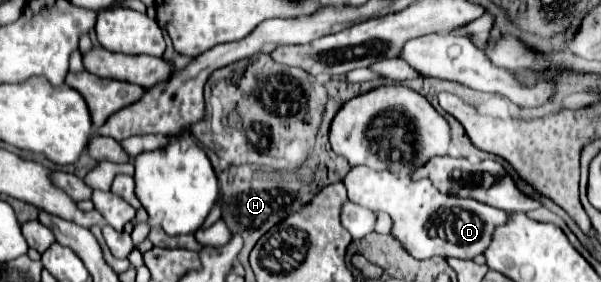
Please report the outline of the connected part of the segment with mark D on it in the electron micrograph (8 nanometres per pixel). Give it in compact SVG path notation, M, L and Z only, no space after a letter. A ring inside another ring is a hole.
M354 167L342 181L348 189L348 199L372 209L386 211L392 217L390 235L414 257L414 259L430 259L434 255L440 257L458 257L458 259L474 259L484 253L484 249L492 241L492 231L506 223L508 215L502 209L494 209L490 205L476 203L474 199L462 199L456 195L440 193L430 179L414 181L410 175L394 175L390 171L372 171L368 167ZM446 211L452 211L452 219L446 219ZM432 213L444 213L440 225L434 227Z

